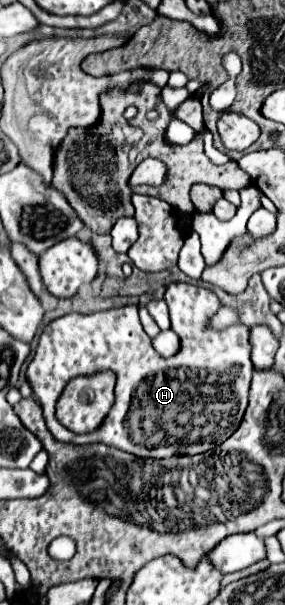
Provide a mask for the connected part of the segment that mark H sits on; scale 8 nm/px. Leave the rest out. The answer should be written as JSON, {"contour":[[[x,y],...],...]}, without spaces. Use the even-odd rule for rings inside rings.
{"contour":[[[178,281],[170,283],[164,294],[171,321],[171,329],[180,339],[180,349],[174,357],[160,357],[154,349],[149,336],[144,331],[140,318],[139,308],[134,305],[124,305],[124,307],[114,307],[106,311],[96,311],[96,313],[68,313],[60,319],[54,319],[48,323],[40,335],[38,349],[26,369],[26,379],[40,401],[44,409],[44,419],[50,429],[50,433],[66,443],[74,445],[88,445],[88,443],[106,443],[112,445],[120,451],[132,453],[136,457],[152,457],[152,459],[164,459],[172,455],[196,455],[214,449],[222,441],[226,441],[238,428],[245,410],[248,406],[248,396],[254,366],[250,361],[250,329],[246,325],[232,325],[222,331],[210,329],[210,317],[216,315],[220,309],[220,299],[216,297],[214,291],[206,287]],[[90,369],[102,371],[110,369],[116,373],[116,399],[114,405],[104,421],[104,425],[96,433],[86,433],[86,435],[76,435],[68,431],[64,425],[58,425],[54,417],[54,403],[58,401],[64,385],[72,377],[80,375],[90,375]],[[216,371],[224,373],[240,373],[231,386],[230,377],[220,377]]]}

